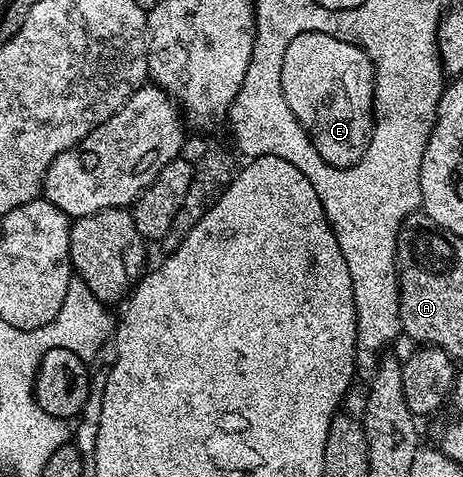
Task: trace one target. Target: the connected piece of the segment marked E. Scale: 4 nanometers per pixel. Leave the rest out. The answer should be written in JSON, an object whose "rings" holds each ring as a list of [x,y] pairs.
{"rings":[[[329,32],[329,44],[343,44],[345,58],[361,58],[363,60],[361,64],[365,64],[365,68],[371,68],[371,82],[367,84],[367,86],[371,86],[371,90],[369,90],[371,96],[369,96],[367,110],[363,112],[363,120],[359,118],[359,114],[353,114],[351,80],[339,80],[339,78],[343,78],[343,76],[339,76],[339,70],[319,70],[321,66],[315,66],[315,58],[309,58],[309,54],[315,50],[309,50],[309,48],[301,50],[297,54],[307,54],[307,56],[295,56],[295,58],[293,56],[289,58],[289,50],[287,50],[287,56],[283,58],[283,64],[287,62],[287,66],[283,66],[283,84],[285,84],[289,104],[293,106],[297,116],[301,116],[301,120],[315,132],[317,148],[313,152],[319,158],[319,162],[349,164],[349,162],[357,160],[361,152],[367,152],[367,144],[377,134],[377,128],[379,128],[377,64],[373,60],[373,56],[369,54],[365,42],[355,40],[355,36],[349,36],[349,32],[347,32],[347,38],[341,38],[339,34]]]}

